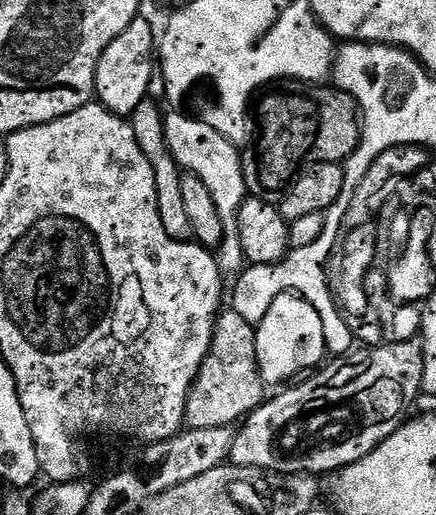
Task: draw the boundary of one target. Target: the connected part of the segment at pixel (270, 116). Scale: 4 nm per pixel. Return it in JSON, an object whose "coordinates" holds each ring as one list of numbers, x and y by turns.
{"coordinates":[[293,81,293,91,301,95,317,95,317,111,321,109,321,133,315,133,315,111,311,111,311,103,307,103,307,99,299,99,299,95,275,95,268,90,259,108,257,103,253,111,254,118,255,115,259,118,259,132,251,147,251,160,246,160,243,173,250,198,278,200,299,174,299,155,303,155,311,143,313,163,342,164,359,148,361,112,352,95,331,85,298,81]]}

